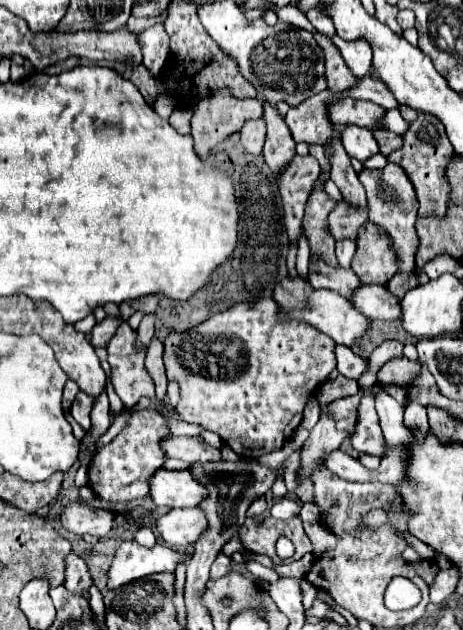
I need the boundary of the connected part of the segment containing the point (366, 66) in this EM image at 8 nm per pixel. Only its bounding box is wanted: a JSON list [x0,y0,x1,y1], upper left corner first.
[332,36,372,79]

